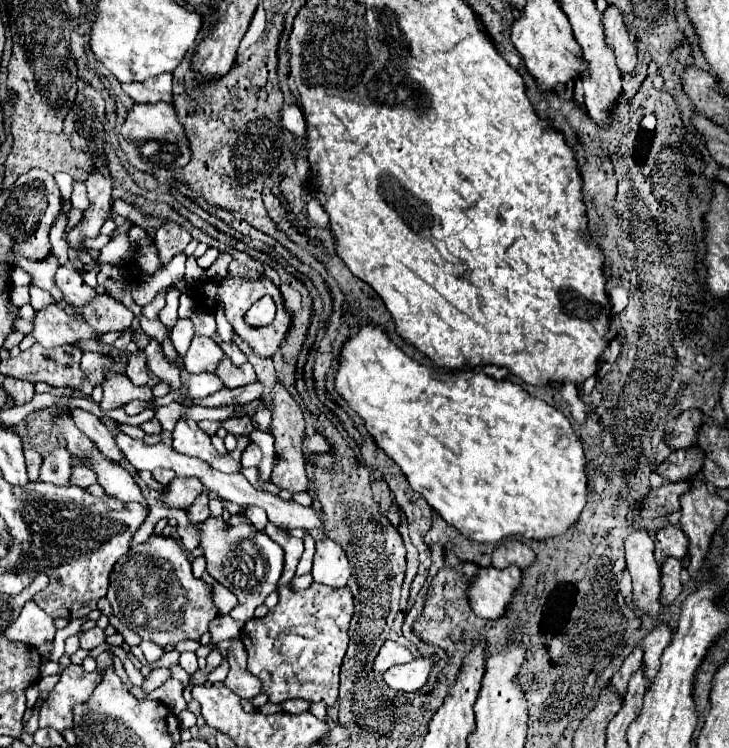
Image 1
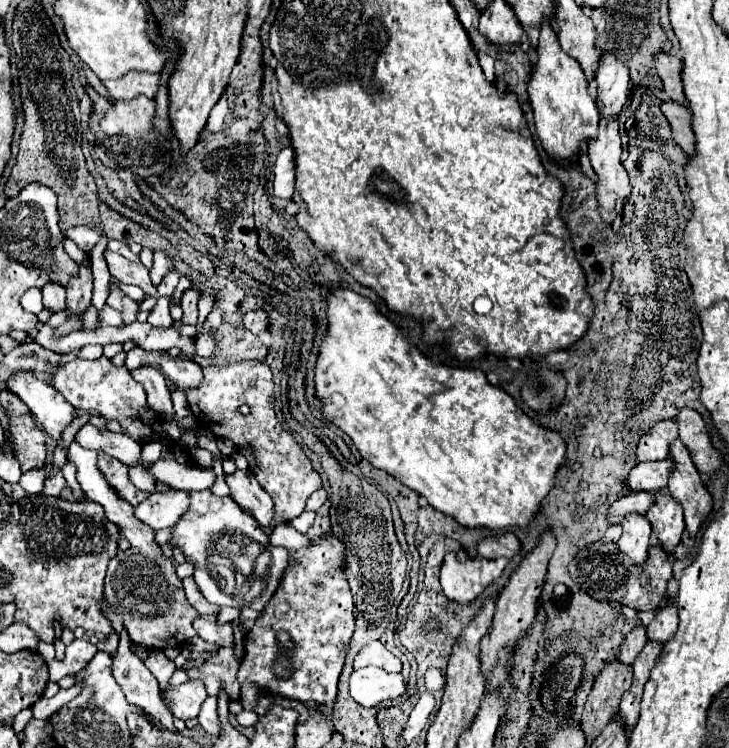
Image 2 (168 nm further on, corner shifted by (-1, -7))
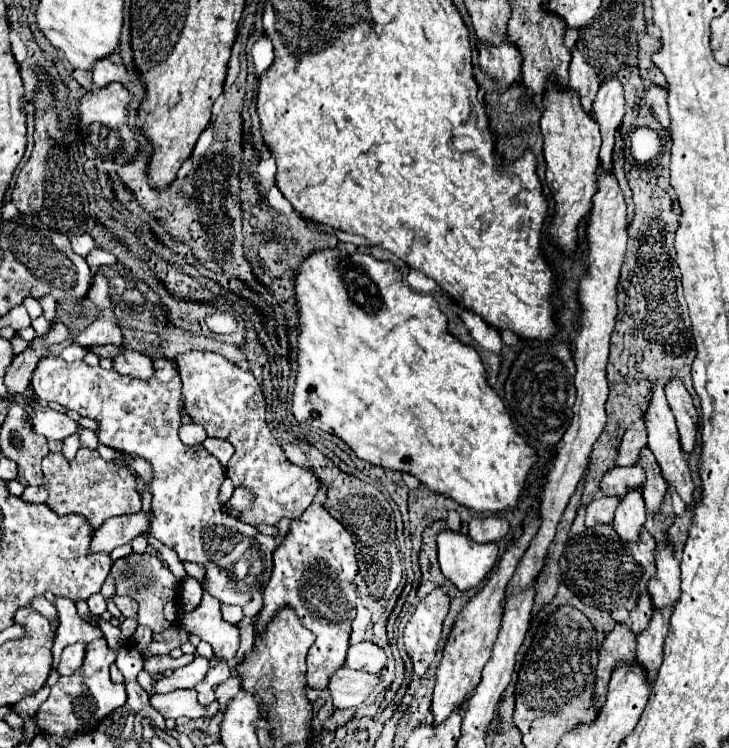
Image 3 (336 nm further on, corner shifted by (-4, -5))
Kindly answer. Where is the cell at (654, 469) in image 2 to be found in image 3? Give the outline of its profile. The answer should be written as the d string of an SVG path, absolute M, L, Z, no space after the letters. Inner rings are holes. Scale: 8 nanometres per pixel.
M631 465L631 467L613 467L611 471L607 471L607 475L601 481L601 491L603 495L617 495L623 497L627 495L627 491L637 491L639 487L643 487L643 483L647 481L645 469L639 465Z

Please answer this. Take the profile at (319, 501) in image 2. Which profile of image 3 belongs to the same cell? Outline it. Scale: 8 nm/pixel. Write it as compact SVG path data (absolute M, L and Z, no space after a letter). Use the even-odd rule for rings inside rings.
M315 501L307 507L307 511L293 519L291 531L287 533L285 541L275 549L273 555L273 575L267 587L263 589L263 607L259 615L255 617L255 635L261 635L263 629L271 623L271 619L277 615L279 609L291 607L295 615L301 619L303 627L307 627L311 633L315 633L315 643L311 645L307 653L307 687L311 689L327 689L331 675L343 665L349 649L349 635L351 635L351 623L355 619L355 579L357 575L357 559L355 559L355 547L349 531L329 515L323 503Z

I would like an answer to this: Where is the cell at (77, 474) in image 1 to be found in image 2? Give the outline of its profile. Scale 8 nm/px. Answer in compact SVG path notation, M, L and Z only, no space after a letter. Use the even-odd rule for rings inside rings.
M50 463L46 465L44 471L46 471L46 481L44 481L42 495L54 495L54 497L58 497L60 491L66 487L66 479L60 473L52 473L52 465Z

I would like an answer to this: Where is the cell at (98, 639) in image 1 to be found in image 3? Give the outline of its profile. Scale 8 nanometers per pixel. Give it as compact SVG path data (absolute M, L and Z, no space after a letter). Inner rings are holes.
M83 641L73 643L73 645L67 645L63 649L63 653L61 653L61 663L59 663L57 671L61 675L73 675L83 665L85 651L87 651L87 643L83 643Z

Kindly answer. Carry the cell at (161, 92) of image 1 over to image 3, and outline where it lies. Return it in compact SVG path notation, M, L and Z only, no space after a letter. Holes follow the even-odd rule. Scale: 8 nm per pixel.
M111 55L111 59L101 59L93 67L95 87L107 87L113 81L127 83L127 75L129 75L129 71L127 71L127 67L119 55Z

